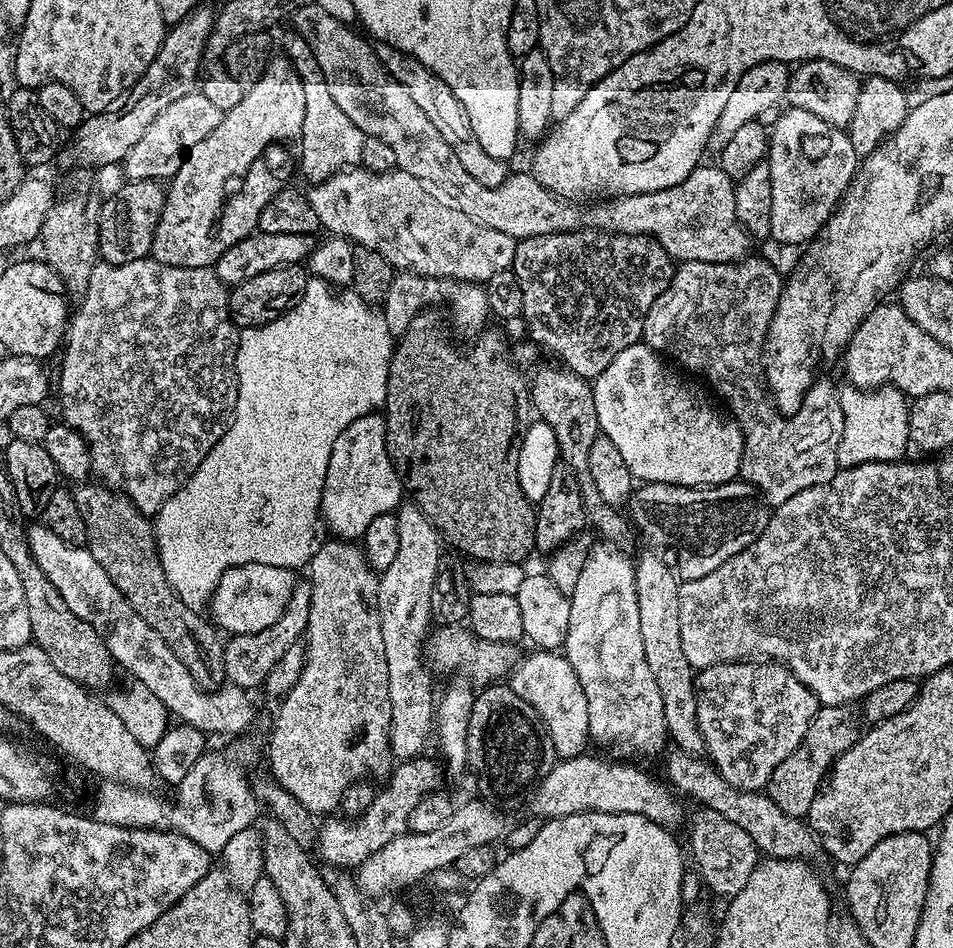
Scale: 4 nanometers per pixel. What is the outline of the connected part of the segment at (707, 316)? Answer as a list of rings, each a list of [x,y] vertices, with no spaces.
[[[755,254],[730,262],[683,261],[673,271],[666,290],[662,290],[654,306],[650,306],[642,337],[643,343],[675,362],[685,373],[697,372],[701,376],[699,379],[723,401],[727,411],[735,416],[744,435],[739,479],[752,485],[772,506],[786,502],[786,498],[794,498],[794,494],[810,486],[826,483],[837,472],[838,442],[842,442],[844,429],[842,402],[837,385],[834,386],[823,378],[813,383],[796,412],[785,415],[772,402],[766,387],[766,345],[784,282],[782,272],[780,276],[779,270],[770,261],[759,260]]]

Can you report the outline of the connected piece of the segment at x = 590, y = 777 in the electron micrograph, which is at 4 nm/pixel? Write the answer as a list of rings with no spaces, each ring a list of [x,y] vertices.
[[[581,754],[569,760],[557,759],[550,774],[535,785],[527,811],[545,821],[583,812],[638,814],[665,826],[672,826],[683,818],[684,808],[676,801],[677,793],[667,783],[654,780],[650,773],[632,764],[615,764],[612,760],[599,760],[588,755]]]

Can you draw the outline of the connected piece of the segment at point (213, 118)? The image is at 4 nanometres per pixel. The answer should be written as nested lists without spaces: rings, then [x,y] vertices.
[[[199,90],[178,98],[178,102],[170,102],[170,106],[166,106],[166,110],[162,110],[162,114],[150,122],[146,134],[138,138],[130,154],[126,154],[122,162],[125,177],[128,180],[171,181],[178,166],[182,166],[184,155],[198,146],[198,142],[202,142],[202,138],[206,138],[206,134],[210,134],[210,130],[214,130],[223,117],[224,113],[218,110],[218,106],[213,106],[206,99],[206,94]]]

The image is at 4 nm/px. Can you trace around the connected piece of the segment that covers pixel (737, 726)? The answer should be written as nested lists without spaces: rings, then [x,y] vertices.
[[[749,658],[730,664],[715,664],[695,673],[698,724],[704,738],[704,749],[710,763],[730,782],[730,786],[747,792],[767,789],[770,774],[778,762],[786,762],[802,742],[808,723],[816,716],[816,695],[787,668],[767,658]]]

